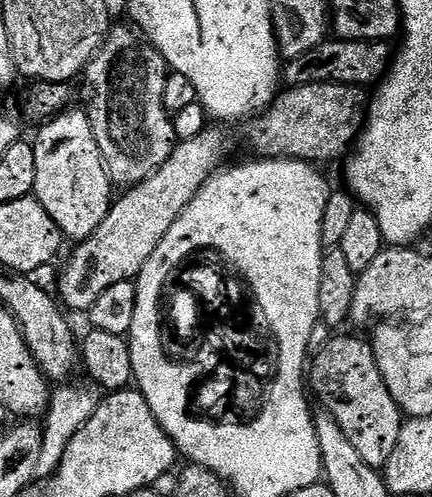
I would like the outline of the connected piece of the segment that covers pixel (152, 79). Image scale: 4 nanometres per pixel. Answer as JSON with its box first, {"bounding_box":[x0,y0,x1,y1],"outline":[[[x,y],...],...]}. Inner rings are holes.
{"bounding_box":[86,27,177,185],"outline":[[[113,27],[95,58],[88,63],[86,77],[92,91],[90,119],[94,138],[113,185],[140,184],[170,158],[177,143],[173,117],[164,108],[164,87],[170,74],[168,63],[154,45],[135,27]]]}

